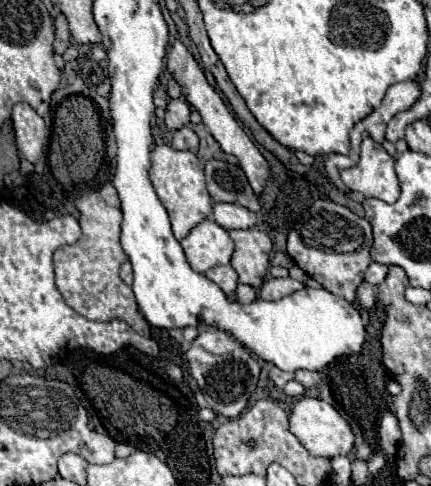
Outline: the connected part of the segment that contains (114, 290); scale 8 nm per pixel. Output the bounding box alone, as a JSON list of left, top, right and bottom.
[54,190,150,336]

